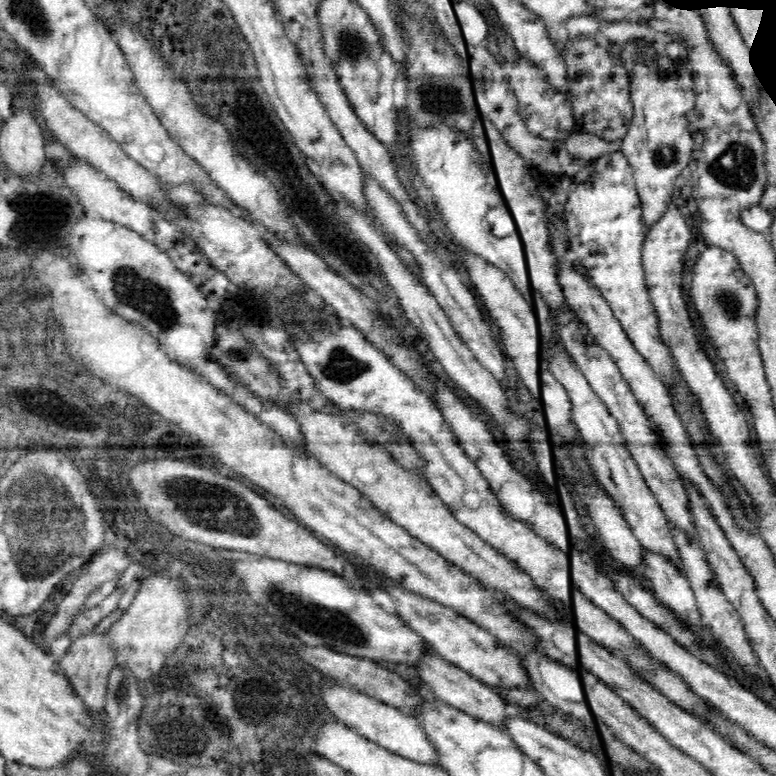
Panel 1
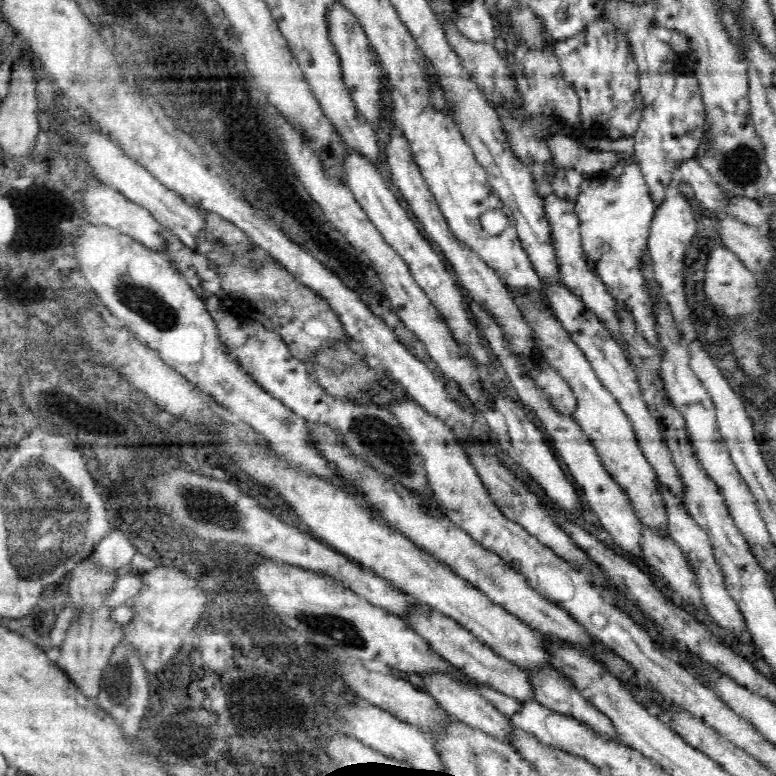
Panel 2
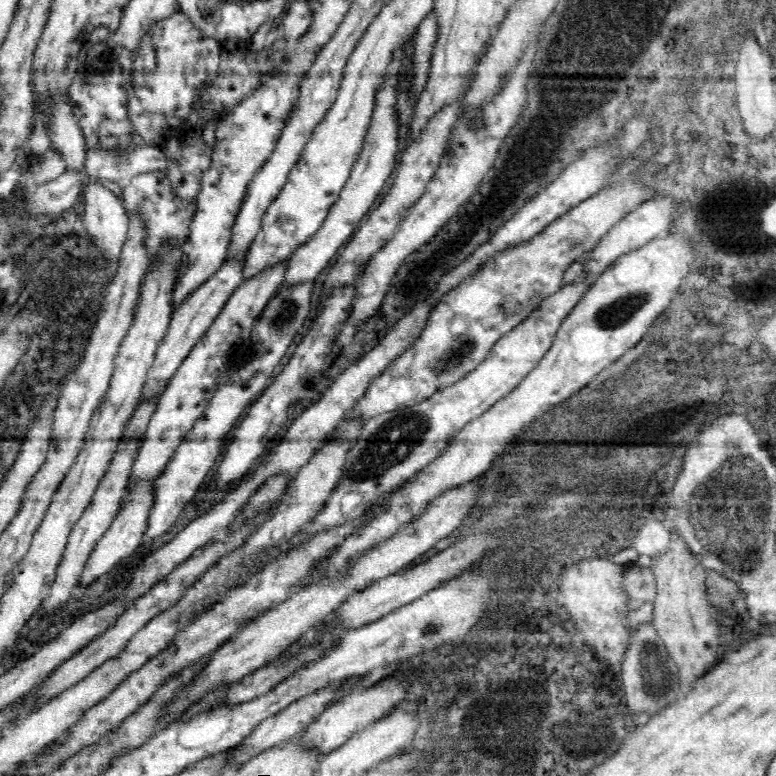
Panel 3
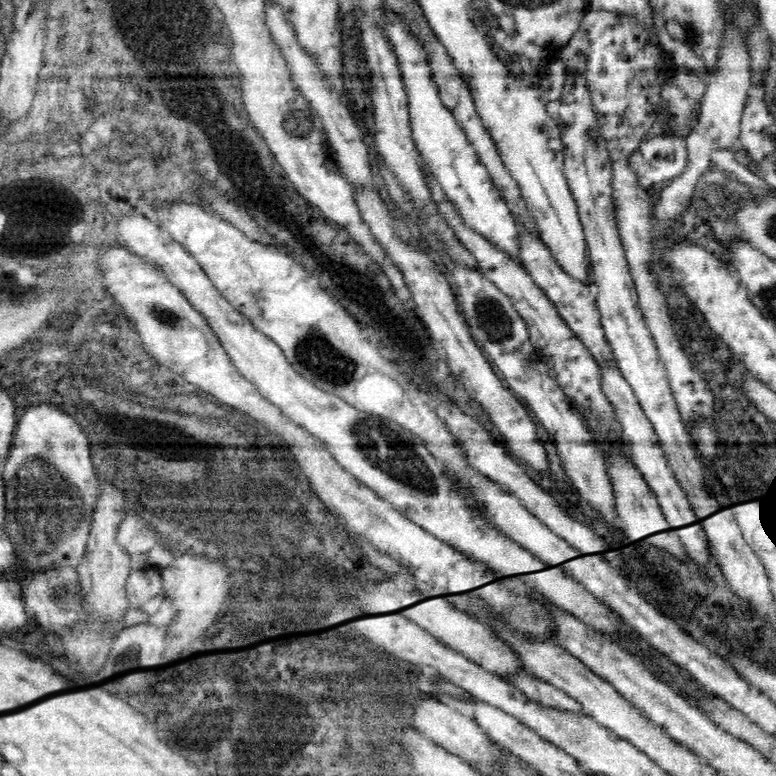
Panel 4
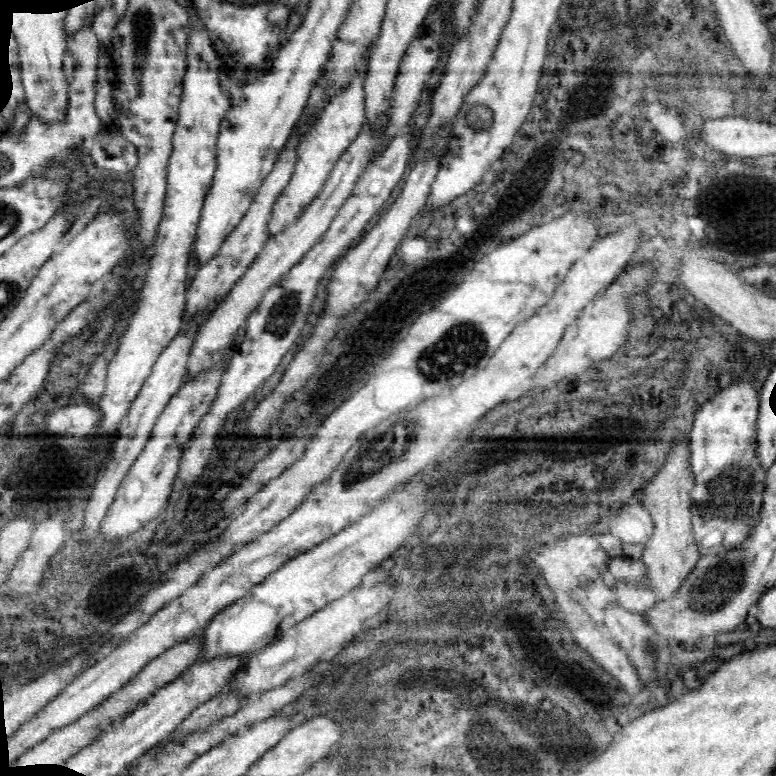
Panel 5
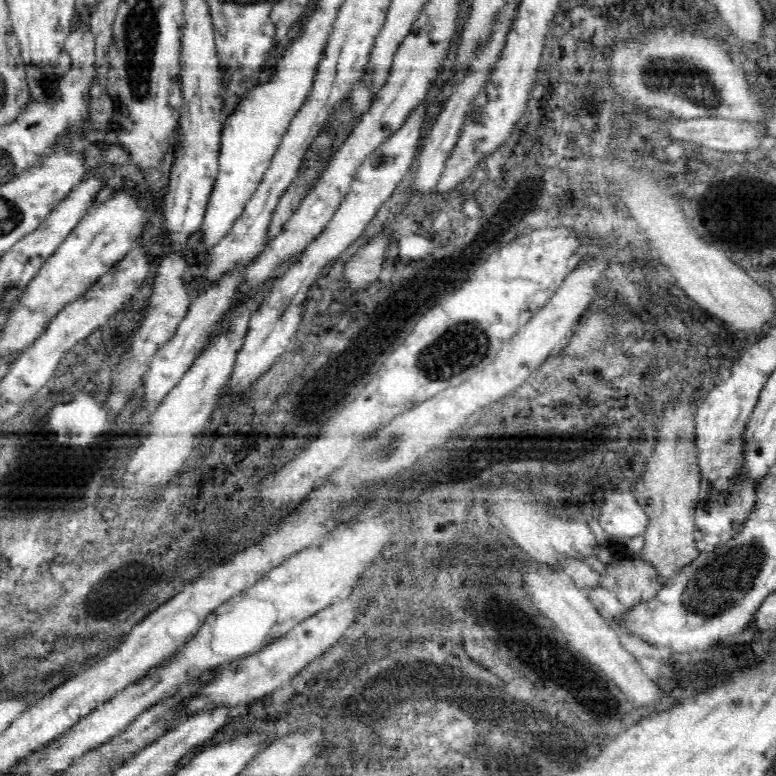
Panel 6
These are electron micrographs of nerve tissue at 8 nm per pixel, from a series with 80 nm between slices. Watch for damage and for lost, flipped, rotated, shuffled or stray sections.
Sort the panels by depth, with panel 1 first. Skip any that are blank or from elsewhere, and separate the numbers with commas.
1, 2, 3, 4, 5, 6

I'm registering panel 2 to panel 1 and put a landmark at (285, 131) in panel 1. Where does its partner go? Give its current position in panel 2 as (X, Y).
(282, 132)

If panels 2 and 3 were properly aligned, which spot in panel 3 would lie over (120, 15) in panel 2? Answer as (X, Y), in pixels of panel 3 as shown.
(655, 15)

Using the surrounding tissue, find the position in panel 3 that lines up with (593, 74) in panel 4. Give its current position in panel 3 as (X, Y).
(183, 72)

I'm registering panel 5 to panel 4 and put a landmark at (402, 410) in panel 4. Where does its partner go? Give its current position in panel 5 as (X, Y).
(374, 405)

